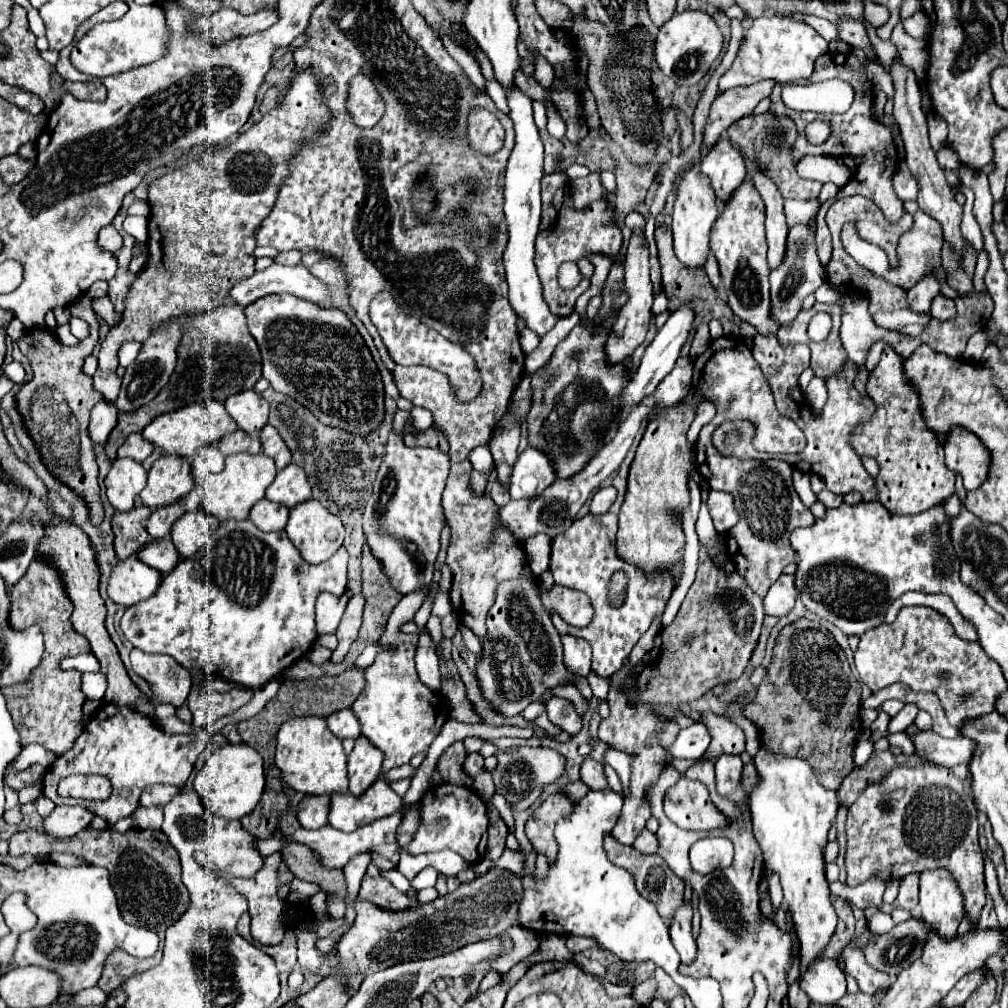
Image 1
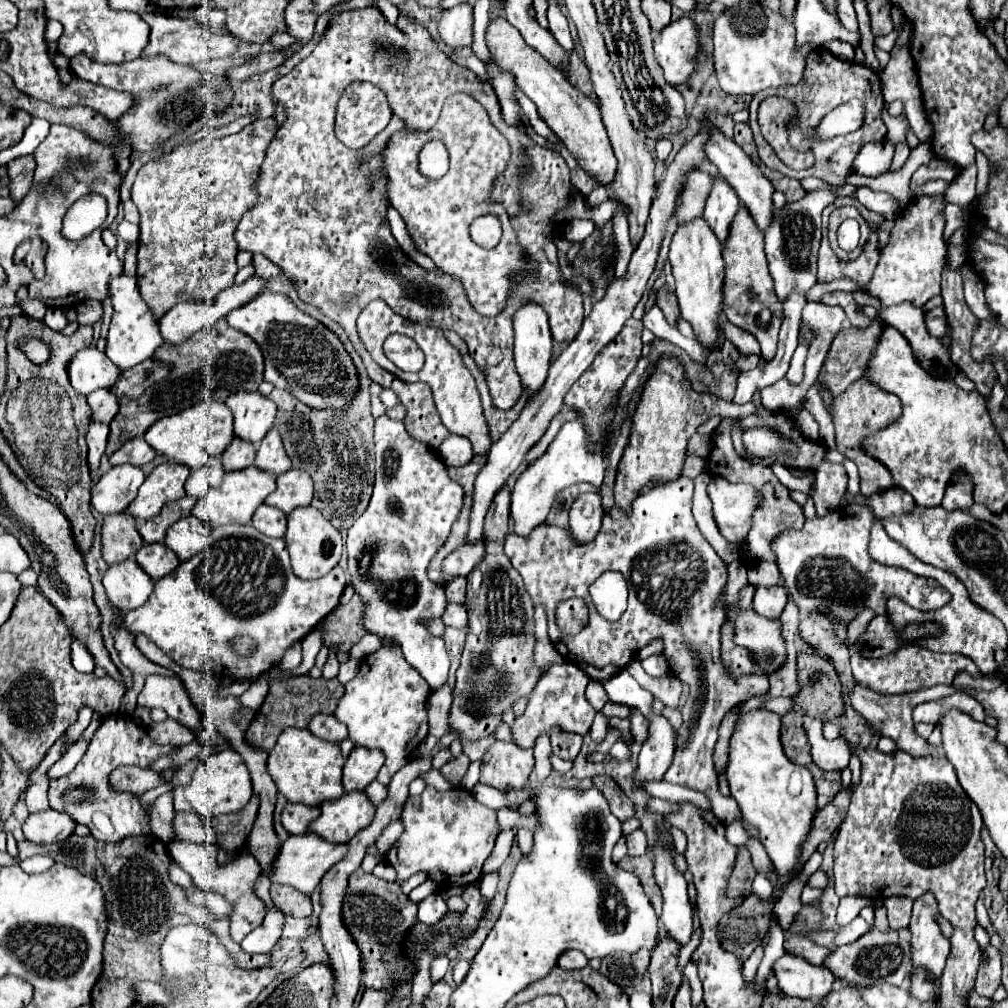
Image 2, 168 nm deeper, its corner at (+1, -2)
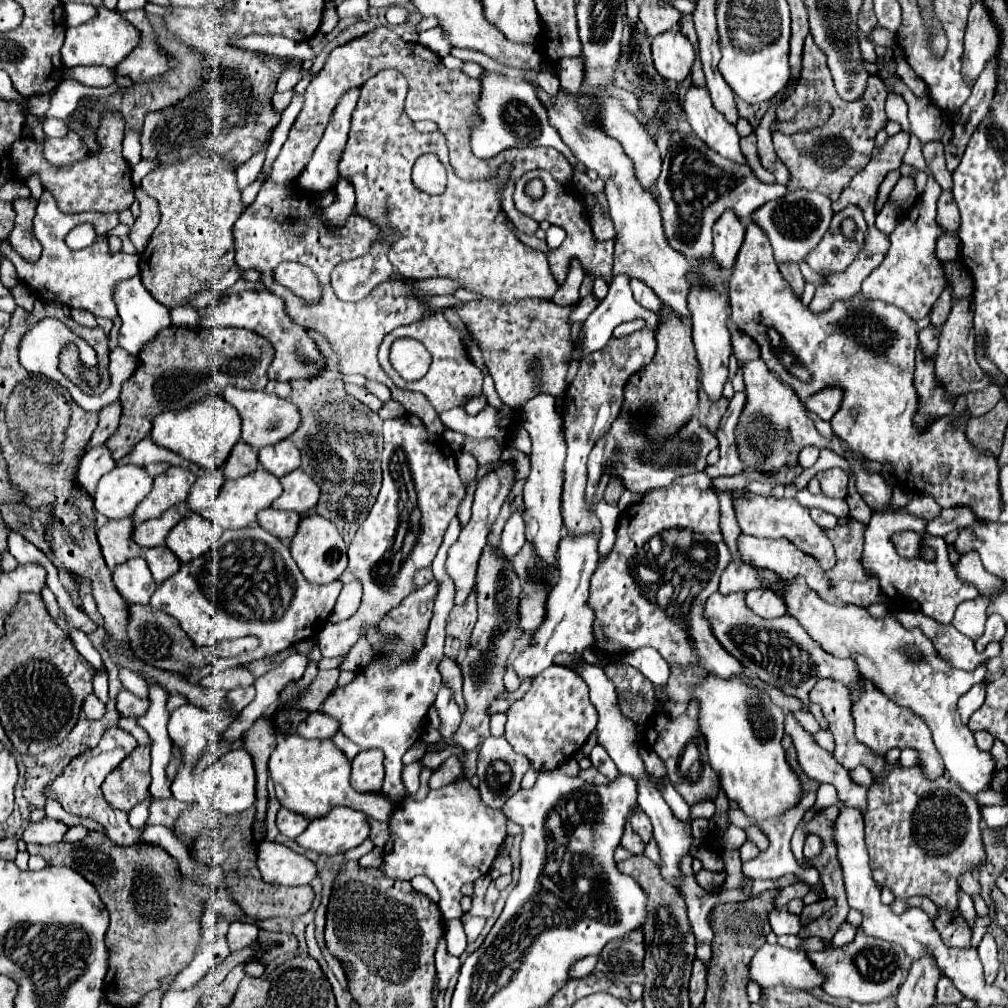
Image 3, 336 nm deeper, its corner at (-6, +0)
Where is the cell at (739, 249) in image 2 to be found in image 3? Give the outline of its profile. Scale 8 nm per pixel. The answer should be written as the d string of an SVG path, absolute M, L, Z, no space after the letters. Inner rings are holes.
M748 222L744 244L738 252L738 258L730 276L730 318L738 330L754 338L760 346L762 360L766 366L780 376L780 380L794 388L800 400L806 400L810 394L822 390L824 386L836 384L844 388L844 400L840 410L832 416L832 428L836 436L846 440L854 452L860 452L868 460L892 462L892 470L896 470L898 484L908 492L928 492L942 508L966 504L970 506L978 520L996 522L1000 516L1002 494L998 486L998 458L986 450L986 454L978 452L976 446L966 438L966 424L972 414L964 410L958 416L958 426L950 420L950 416L936 418L928 430L916 430L916 388L912 386L914 378L914 348L918 344L916 322L904 314L896 306L888 306L880 300L870 300L862 294L856 294L848 302L834 302L832 308L820 316L812 314L804 304L792 294L792 288L782 278L768 236L756 226ZM798 368L808 370L808 380L798 378Z

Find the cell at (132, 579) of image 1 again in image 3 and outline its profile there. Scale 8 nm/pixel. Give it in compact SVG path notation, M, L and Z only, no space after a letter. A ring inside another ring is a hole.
M142 556L122 562L114 568L114 586L128 604L148 604L156 590L156 582Z

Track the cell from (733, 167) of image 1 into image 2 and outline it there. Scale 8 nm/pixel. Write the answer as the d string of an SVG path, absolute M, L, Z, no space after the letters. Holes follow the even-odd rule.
M717 176L717 184L713 184L713 192L707 200L703 218L709 224L709 228L715 232L715 236L721 240L721 244L725 244L729 236L729 226L737 210L739 210L737 196L733 196L733 190L725 184L725 180Z

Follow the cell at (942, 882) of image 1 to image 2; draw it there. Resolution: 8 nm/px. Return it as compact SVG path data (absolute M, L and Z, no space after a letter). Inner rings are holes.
M929 892L915 900L911 916L911 962L913 968L923 968L927 980L939 980L949 956L949 940L941 934L935 916L937 904Z

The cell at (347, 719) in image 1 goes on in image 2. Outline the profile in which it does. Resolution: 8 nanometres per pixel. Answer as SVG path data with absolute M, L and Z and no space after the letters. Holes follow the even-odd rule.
M317 714L309 720L307 724L307 730L321 738L321 740L327 740L327 742L341 742L347 738L347 728L345 724L341 724L335 716L331 714Z

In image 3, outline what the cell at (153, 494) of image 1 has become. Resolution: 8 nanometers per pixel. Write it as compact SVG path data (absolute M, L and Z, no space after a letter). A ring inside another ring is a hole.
M170 466L164 474L154 478L154 486L150 494L136 506L134 516L138 520L158 518L160 514L164 514L164 510L186 500L194 480L196 476L190 470L180 466Z

